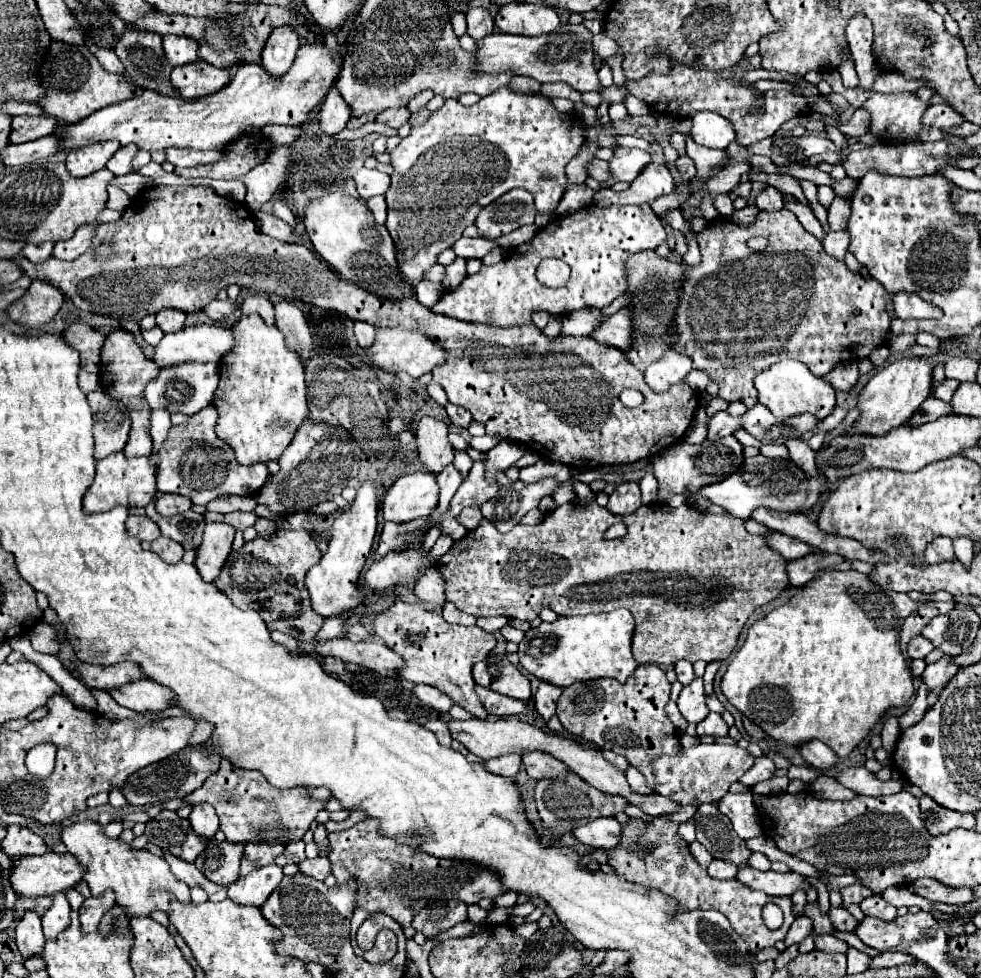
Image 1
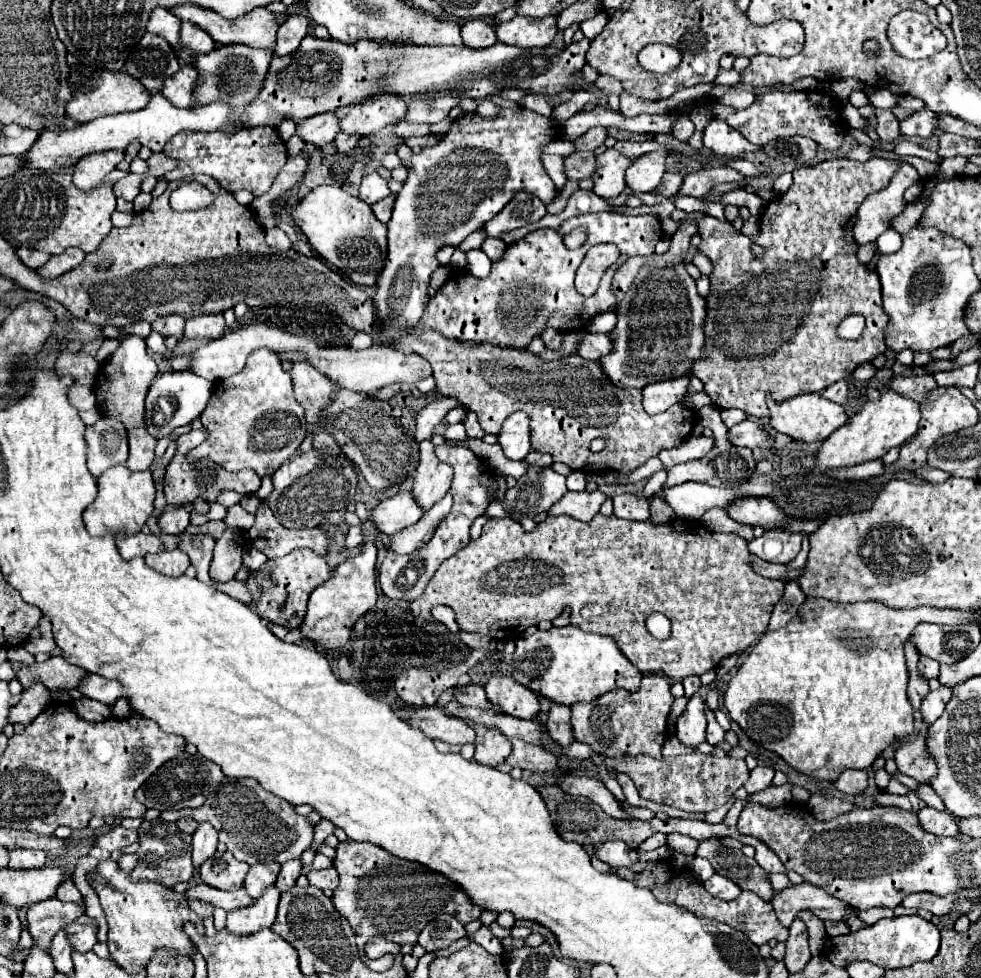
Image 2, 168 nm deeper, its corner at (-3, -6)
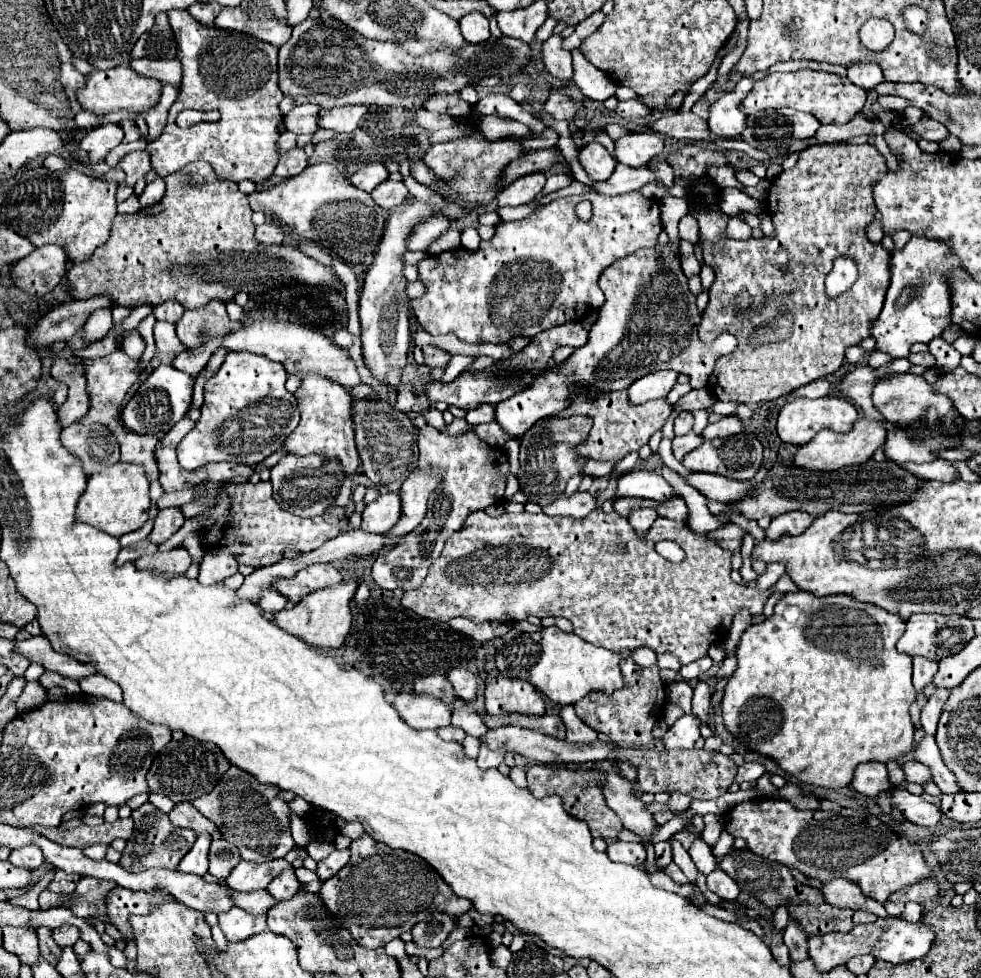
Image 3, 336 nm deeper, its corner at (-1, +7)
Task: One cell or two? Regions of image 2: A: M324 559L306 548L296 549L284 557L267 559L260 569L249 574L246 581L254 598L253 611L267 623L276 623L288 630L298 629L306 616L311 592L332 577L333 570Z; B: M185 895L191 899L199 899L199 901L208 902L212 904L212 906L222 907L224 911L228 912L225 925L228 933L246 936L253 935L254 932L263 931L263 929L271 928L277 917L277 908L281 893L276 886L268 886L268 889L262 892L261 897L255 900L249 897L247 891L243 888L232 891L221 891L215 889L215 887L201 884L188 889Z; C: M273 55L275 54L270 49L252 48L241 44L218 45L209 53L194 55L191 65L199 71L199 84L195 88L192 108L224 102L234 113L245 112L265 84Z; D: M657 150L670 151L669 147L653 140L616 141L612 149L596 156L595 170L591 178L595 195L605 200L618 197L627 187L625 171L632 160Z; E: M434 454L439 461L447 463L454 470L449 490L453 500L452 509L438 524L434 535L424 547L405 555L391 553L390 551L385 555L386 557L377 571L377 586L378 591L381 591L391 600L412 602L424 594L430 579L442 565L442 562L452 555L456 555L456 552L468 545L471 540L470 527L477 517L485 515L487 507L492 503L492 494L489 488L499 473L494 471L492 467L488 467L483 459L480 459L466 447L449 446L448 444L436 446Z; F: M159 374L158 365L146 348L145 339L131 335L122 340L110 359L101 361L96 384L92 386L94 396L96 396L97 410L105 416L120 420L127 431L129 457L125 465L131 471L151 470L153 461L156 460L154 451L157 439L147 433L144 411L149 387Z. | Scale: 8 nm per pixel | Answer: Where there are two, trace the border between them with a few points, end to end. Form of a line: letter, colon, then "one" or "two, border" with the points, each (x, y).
A: one
B: two, border (255, 900), (250, 906), (235, 908), (228, 912)
C: one
D: two, border (613, 149), (623, 154), (625, 153), (632, 159)
E: one
F: one

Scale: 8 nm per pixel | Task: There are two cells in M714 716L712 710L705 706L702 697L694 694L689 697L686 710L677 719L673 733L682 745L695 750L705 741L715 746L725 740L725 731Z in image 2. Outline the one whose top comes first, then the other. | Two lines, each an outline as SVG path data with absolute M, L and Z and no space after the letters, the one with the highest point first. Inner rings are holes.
M697 694L689 697L686 710L679 716L673 728L680 743L695 750L706 741L707 720L704 707L705 701L702 697Z
M708 706L704 707L704 714L706 714L707 729L706 729L706 741L715 746L720 743L720 741L725 740L725 731L718 725L715 714L712 712Z

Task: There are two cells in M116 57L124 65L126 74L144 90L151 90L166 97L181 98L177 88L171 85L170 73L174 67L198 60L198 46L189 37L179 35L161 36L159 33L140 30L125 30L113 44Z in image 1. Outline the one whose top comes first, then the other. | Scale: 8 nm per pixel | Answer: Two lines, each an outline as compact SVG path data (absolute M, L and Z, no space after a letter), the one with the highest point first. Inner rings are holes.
M125 30L119 40L113 44L116 57L124 65L126 74L131 77L135 83L140 85L144 90L151 90L166 95L166 97L181 98L177 88L171 85L170 73L173 66L165 58L162 47L162 36L159 33L140 30Z
M173 34L162 36L162 47L166 60L173 68L198 60L197 43L189 37Z

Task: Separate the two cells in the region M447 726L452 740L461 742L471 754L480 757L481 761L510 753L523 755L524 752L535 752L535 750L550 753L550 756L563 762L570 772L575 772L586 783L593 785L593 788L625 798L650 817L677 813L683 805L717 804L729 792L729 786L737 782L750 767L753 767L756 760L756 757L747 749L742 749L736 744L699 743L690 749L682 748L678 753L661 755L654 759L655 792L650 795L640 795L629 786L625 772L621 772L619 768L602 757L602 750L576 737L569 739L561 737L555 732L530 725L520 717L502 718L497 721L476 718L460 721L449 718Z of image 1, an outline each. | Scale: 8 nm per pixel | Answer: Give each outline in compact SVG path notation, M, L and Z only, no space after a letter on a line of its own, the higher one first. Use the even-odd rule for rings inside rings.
M520 717L502 718L497 719L497 721L486 721L486 719L476 718L470 719L470 721L460 721L449 718L447 719L447 726L452 735L452 740L461 742L471 754L480 757L481 761L505 756L510 753L523 755L524 752L539 750L550 753L550 756L553 756L554 759L563 762L570 769L570 772L575 772L586 783L593 785L593 788L603 793L615 794L625 798L625 800L639 807L643 813L650 817L677 813L682 808L682 805L677 803L677 801L673 801L669 797L664 797L664 795L659 795L656 792L650 795L635 793L627 782L625 772L621 772L619 768L605 760L602 757L602 750L595 746L589 745L576 737L567 739L567 737L561 737L561 735L549 732L547 729L539 729L539 727L530 725L530 723L525 722Z
M699 743L690 749L681 749L678 753L661 755L653 761L655 792L664 797L677 801L682 806L719 802L729 786L742 777L750 767L755 765L756 757L747 749L742 749L736 744L723 745L719 743Z

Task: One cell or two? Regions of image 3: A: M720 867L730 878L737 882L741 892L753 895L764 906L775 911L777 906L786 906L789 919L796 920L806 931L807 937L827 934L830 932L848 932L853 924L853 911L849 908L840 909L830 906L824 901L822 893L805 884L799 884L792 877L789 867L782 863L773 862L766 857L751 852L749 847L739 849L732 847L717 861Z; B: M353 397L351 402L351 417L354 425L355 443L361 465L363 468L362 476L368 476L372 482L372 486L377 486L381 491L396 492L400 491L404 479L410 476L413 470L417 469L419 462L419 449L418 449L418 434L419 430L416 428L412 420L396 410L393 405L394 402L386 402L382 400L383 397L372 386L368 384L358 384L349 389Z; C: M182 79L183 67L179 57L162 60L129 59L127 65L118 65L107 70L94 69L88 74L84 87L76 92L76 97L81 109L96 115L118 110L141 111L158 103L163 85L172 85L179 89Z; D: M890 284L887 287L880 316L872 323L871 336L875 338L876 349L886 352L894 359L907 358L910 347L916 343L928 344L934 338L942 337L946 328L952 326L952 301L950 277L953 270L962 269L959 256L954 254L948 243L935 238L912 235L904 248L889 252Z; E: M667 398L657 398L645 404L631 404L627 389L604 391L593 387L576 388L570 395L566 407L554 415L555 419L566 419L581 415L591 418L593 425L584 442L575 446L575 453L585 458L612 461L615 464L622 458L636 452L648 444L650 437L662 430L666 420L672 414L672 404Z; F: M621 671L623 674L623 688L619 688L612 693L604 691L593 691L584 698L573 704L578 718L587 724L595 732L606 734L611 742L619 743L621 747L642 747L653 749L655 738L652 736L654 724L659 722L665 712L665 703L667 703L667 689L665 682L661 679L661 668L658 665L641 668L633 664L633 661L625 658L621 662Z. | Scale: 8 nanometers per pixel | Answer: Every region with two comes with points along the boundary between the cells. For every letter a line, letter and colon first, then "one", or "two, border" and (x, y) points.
A: one
B: two, border (380, 396), (357, 396), (353, 398)
C: two, border (127, 64), (137, 73), (155, 78), (163, 84)
D: one
E: one
F: one

